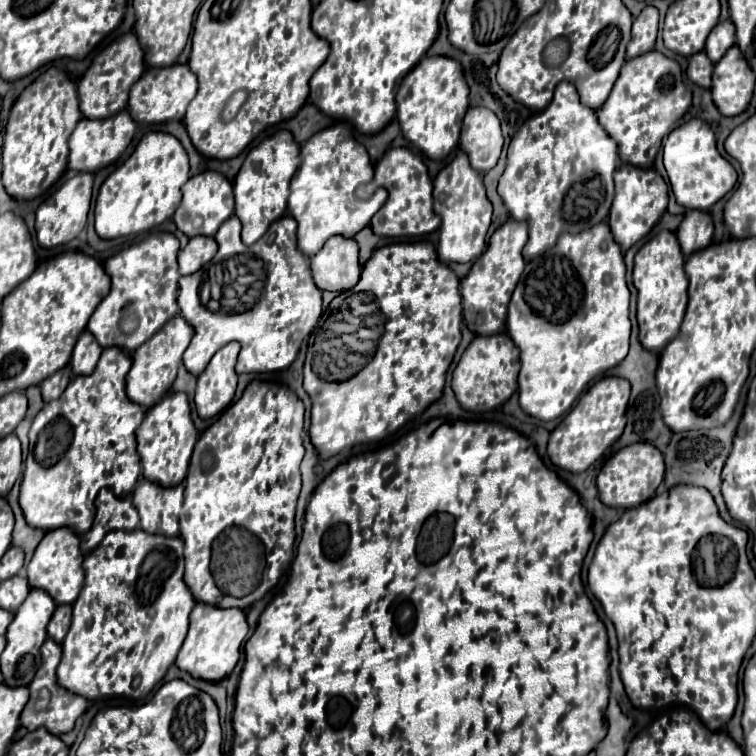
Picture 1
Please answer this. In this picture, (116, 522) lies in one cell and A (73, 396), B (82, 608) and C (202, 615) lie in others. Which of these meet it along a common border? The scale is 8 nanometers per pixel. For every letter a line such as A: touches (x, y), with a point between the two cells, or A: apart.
A: touches (95, 505)
B: touches (114, 530)
C: apart

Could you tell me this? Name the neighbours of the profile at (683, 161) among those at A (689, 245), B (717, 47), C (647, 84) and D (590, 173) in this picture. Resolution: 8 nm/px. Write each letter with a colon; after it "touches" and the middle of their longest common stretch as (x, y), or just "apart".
A: touches (698, 209)
B: apart
C: touches (668, 134)
D: apart

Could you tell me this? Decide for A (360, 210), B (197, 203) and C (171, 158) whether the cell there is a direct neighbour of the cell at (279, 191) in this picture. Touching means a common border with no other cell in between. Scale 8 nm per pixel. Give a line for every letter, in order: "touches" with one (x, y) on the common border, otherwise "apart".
A: touches (291, 178)
B: touches (233, 197)
C: apart

